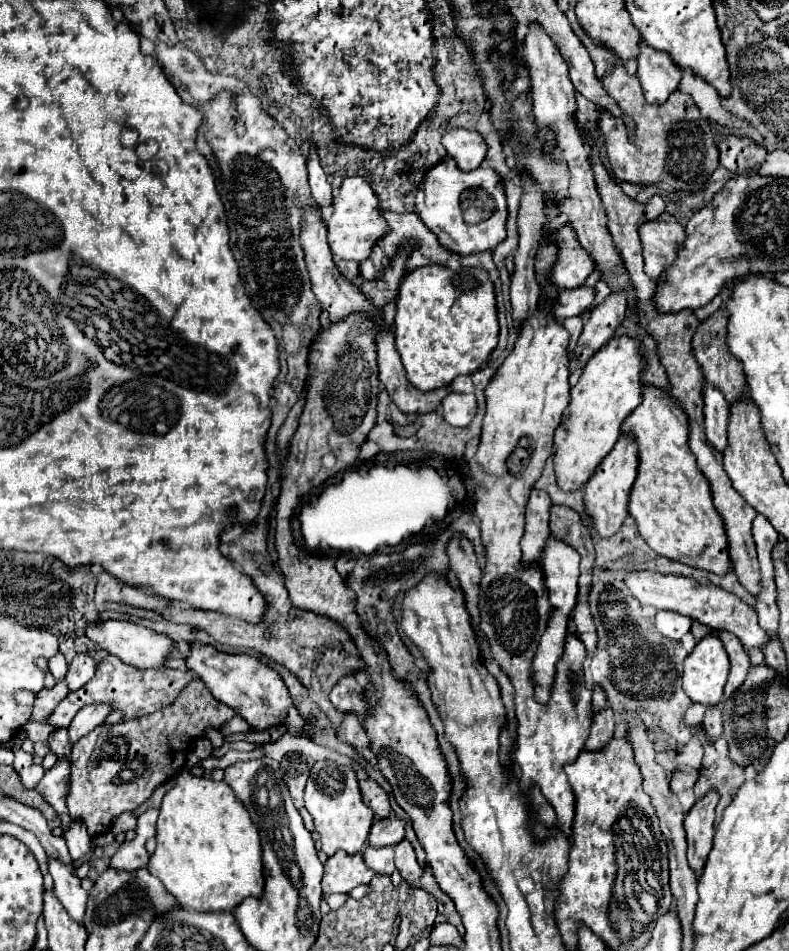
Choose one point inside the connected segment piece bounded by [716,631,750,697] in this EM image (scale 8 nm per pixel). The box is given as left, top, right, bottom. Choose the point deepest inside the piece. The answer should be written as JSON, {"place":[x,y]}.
{"place":[739,663]}

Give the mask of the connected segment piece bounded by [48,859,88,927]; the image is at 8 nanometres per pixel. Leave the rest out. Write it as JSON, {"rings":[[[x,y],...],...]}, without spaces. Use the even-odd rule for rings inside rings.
{"rings":[[[48,859],[48,871],[54,879],[54,895],[60,899],[68,915],[84,927],[84,913],[88,903],[88,891],[82,889],[80,879],[70,867],[62,867],[58,859]]]}

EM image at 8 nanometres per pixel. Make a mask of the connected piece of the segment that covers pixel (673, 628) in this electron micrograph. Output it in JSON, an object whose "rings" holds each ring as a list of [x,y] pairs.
{"rings":[[[658,611],[656,613],[656,629],[668,639],[680,639],[690,631],[692,619],[684,615],[674,615],[674,611]]]}

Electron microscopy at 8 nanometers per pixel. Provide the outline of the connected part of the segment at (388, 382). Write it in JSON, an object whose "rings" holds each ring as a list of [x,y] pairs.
{"rings":[[[386,327],[378,331],[378,367],[380,381],[384,383],[390,399],[404,413],[432,413],[440,407],[442,399],[452,391],[450,385],[436,391],[418,391],[416,387],[412,387],[406,379],[406,371],[394,347],[394,337],[386,333]]]}

